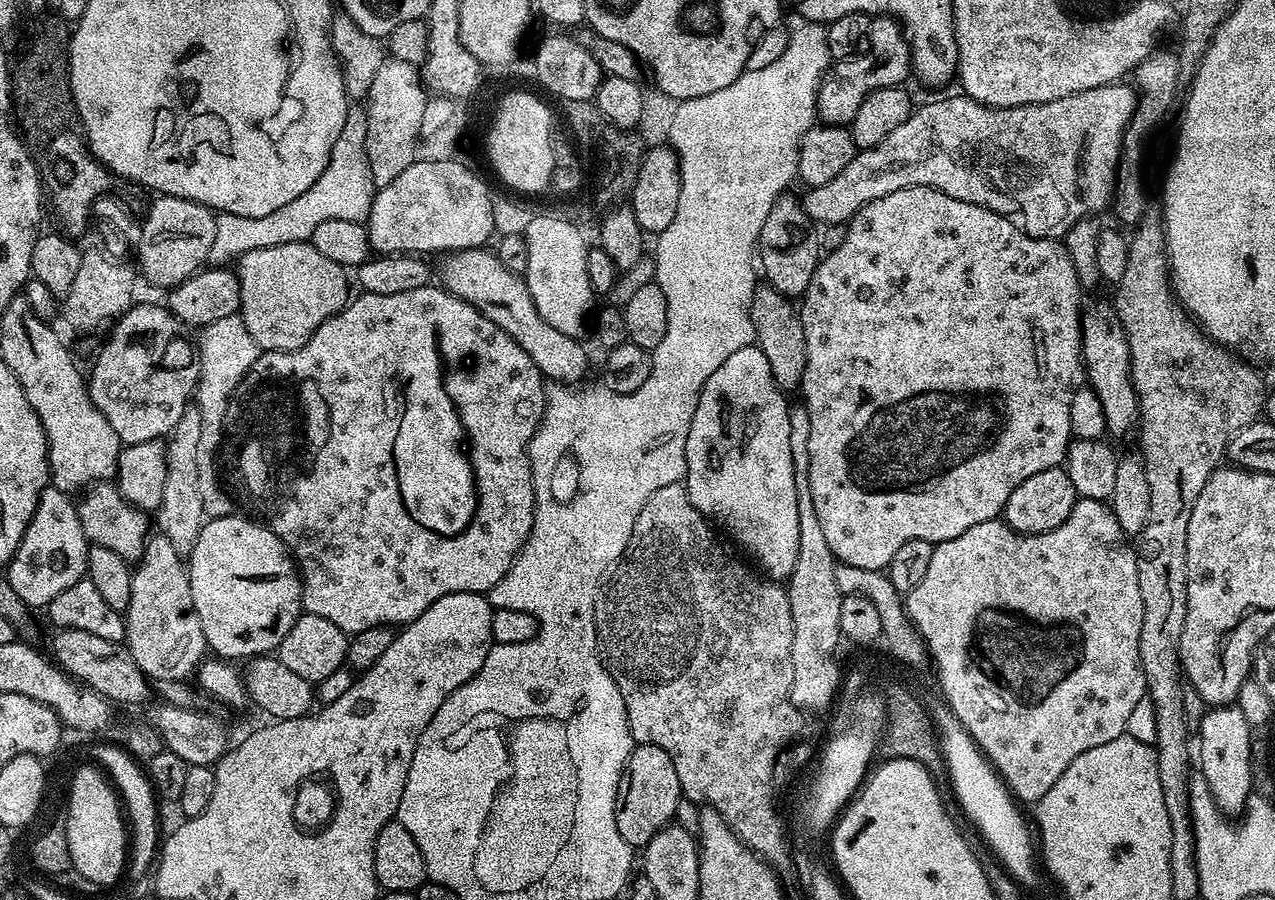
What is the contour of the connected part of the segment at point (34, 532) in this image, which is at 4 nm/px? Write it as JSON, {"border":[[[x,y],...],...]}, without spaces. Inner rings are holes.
{"border":[[[51,486],[44,488],[38,498],[38,506],[26,526],[22,542],[13,554],[12,561],[6,565],[6,575],[10,586],[14,586],[14,594],[18,594],[18,598],[22,598],[22,602],[27,604],[29,609],[43,609],[51,600],[58,598],[62,590],[67,590],[70,586],[74,586],[74,582],[85,579],[88,571],[89,547],[88,539],[84,537],[84,531],[78,522],[73,497]]]}

